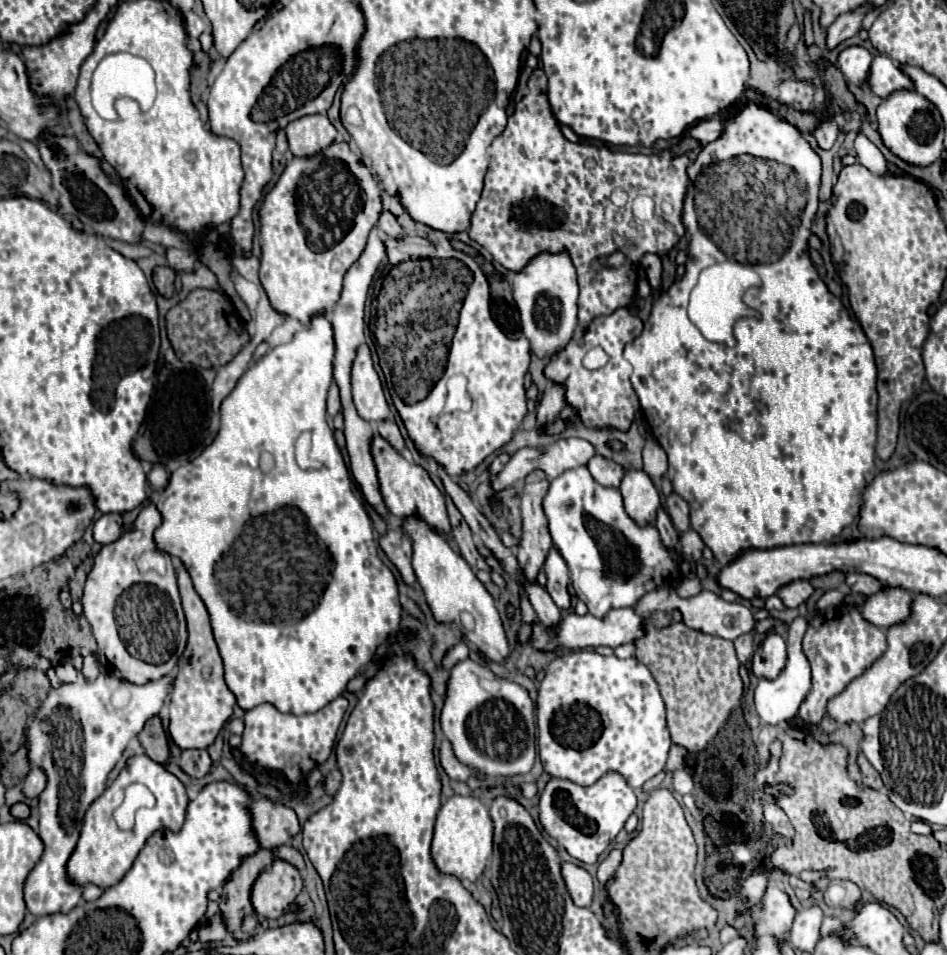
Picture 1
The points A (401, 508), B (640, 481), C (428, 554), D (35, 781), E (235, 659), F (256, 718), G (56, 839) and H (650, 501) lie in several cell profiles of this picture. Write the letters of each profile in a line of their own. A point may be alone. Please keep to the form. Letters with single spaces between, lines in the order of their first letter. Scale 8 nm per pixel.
A
B H
C
D
E
F
G

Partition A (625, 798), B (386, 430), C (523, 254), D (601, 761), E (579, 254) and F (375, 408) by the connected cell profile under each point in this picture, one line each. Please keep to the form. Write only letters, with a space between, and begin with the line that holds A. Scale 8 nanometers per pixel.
A
B
C E
D
F

